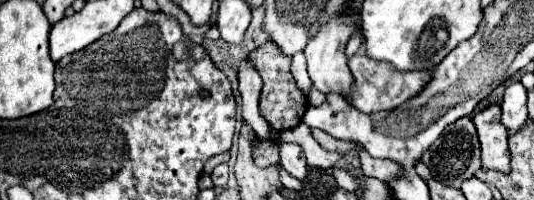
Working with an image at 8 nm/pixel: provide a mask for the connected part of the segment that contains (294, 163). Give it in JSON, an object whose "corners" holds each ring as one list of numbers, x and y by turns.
{"corners":[[268,127,268,129,270,129,272,141,274,141,274,143,278,145,278,149,280,149,280,165,282,165,290,175,294,175,296,179,304,179,304,177,306,177,306,159,304,159,302,149,300,149,298,145,294,145,294,143,282,141,282,139,280,139,280,133,278,133,276,129,272,129,272,127]]}

